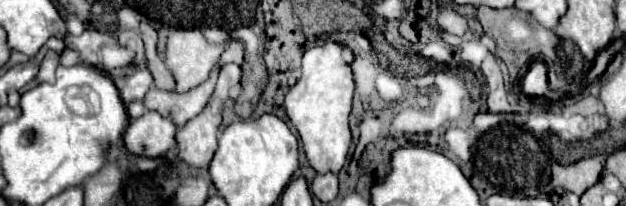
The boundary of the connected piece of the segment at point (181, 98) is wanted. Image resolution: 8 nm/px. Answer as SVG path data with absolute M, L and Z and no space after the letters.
M209 77L205 83L201 83L199 87L187 91L187 93L175 93L175 91L161 91L157 87L151 87L149 93L145 95L143 103L147 109L159 111L165 117L171 117L173 123L177 127L185 125L189 119L197 117L203 107L207 105L213 87L215 87L217 77Z

